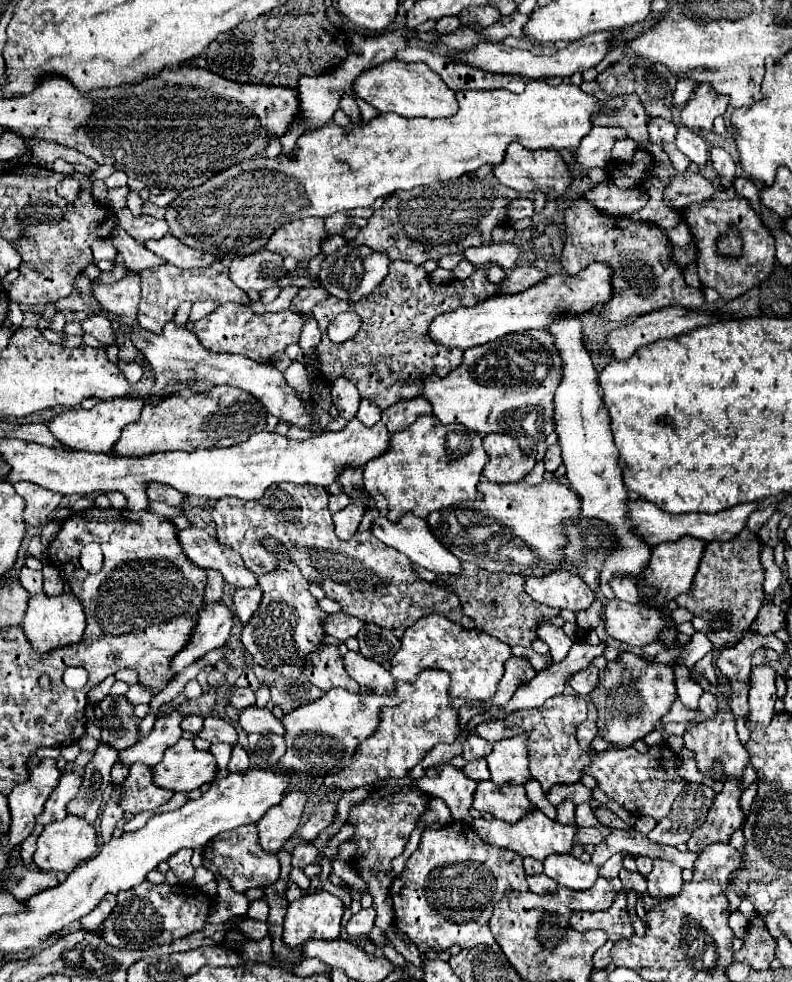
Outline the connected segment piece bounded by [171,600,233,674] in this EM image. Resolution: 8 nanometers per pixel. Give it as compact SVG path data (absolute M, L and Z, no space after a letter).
M213 602L211 606L205 606L199 612L199 622L195 626L195 636L191 636L191 642L187 644L187 650L181 650L175 656L175 662L171 662L171 670L179 674L183 668L199 660L203 654L207 654L213 648L223 646L229 640L229 632L233 628L233 612L227 608L227 604Z

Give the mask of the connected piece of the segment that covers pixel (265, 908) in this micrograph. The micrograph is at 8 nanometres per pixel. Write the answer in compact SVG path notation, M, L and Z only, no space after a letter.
M264 899L250 901L248 915L253 919L265 922L269 914L269 906Z

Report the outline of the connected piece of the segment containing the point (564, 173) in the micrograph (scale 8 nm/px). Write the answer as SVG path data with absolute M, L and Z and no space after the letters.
M511 144L507 148L507 156L505 162L493 168L495 176L499 178L501 184L517 190L517 192L533 192L539 190L549 198L559 198L565 194L565 190L569 188L571 180L573 180L573 170L571 166L563 160L563 156L557 150L527 150L519 144Z

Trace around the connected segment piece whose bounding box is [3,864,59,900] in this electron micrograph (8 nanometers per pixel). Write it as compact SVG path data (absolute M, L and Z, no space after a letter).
M19 864L17 874L11 874L3 880L3 886L7 886L7 890L11 894L15 894L15 898L19 898L19 900L27 900L29 896L39 894L57 884L59 884L59 878L55 872L33 870L23 864Z

